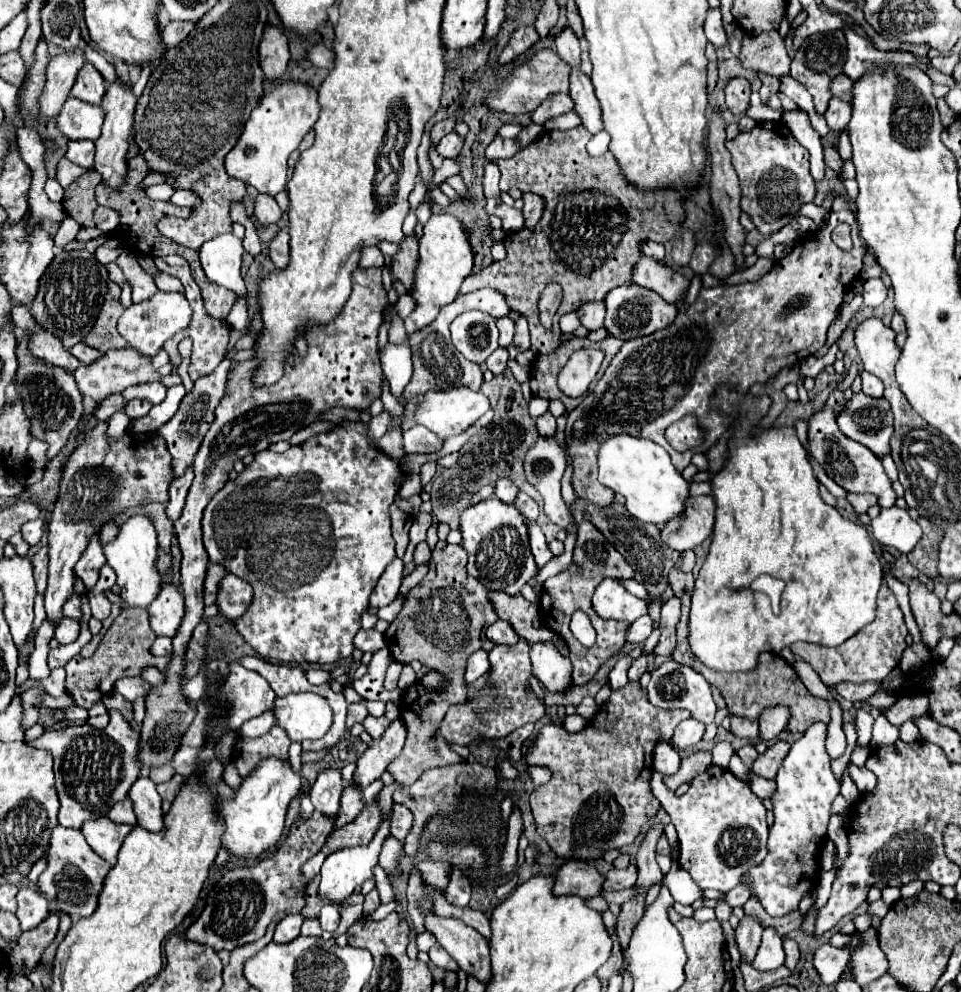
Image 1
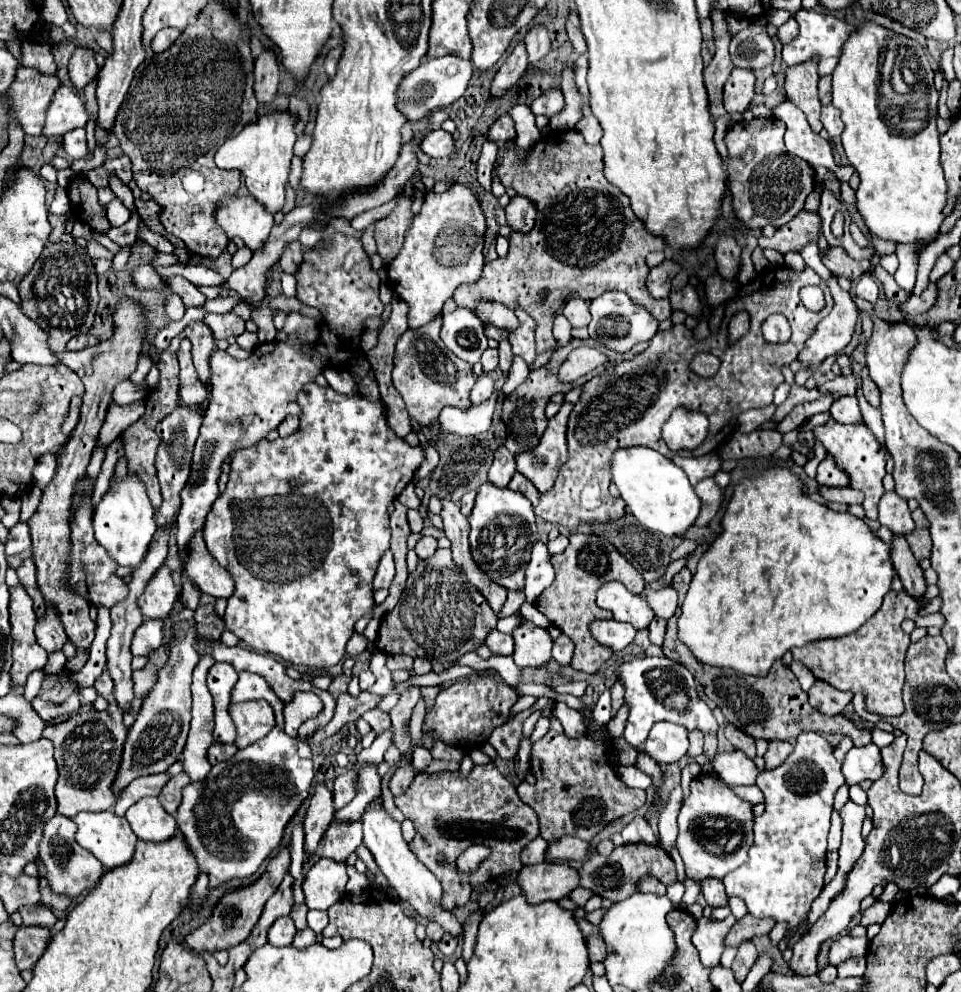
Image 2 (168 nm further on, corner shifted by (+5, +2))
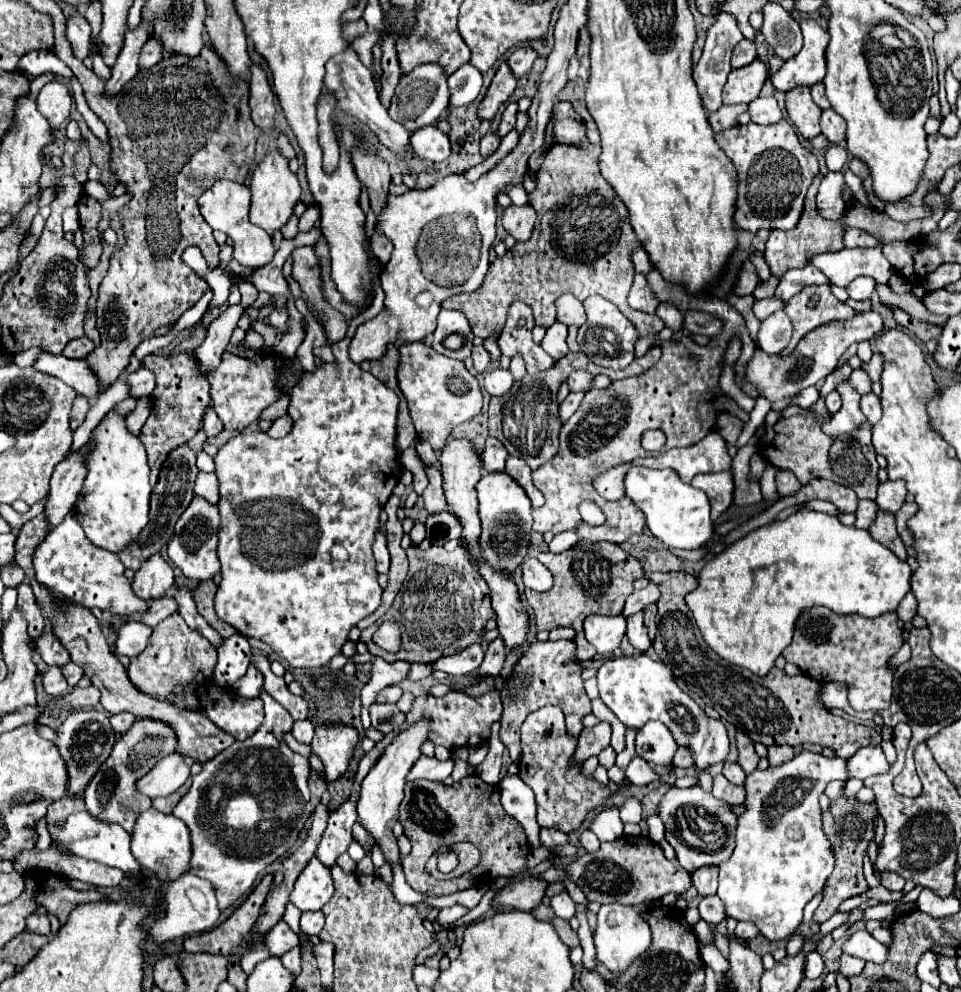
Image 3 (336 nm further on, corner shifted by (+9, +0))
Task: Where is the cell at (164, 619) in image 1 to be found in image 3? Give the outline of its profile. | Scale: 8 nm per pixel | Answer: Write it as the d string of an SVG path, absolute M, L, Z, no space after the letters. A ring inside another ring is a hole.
M153 554L153 558L147 558L147 562L141 564L141 568L135 572L133 592L145 602L153 602L167 596L173 584L173 568L161 558L161 554Z

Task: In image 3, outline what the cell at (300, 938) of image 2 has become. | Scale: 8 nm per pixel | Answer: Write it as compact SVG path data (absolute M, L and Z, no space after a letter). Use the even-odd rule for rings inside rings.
M299 946L291 948L285 956L281 956L283 960L283 966L287 966L289 970L293 970L293 974L299 974L301 972L301 958L299 958Z

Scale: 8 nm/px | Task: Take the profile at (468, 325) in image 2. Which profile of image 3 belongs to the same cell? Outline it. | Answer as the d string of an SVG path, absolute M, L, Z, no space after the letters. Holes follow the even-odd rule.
M441 310L439 324L433 334L433 348L453 360L471 358L473 332L463 312L459 310Z

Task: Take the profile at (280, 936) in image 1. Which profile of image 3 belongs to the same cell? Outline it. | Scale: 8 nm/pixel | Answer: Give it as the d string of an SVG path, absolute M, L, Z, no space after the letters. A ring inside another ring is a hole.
M279 920L269 930L269 934L265 934L263 942L273 956L281 956L281 954L289 952L293 946L299 946L299 936L283 920Z

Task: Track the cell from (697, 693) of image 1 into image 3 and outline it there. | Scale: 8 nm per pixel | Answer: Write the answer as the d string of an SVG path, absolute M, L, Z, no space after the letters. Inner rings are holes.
M645 654L607 660L597 672L597 682L601 700L615 712L625 728L641 730L649 720L663 722L681 746L693 750L695 764L699 768L709 768L711 764L723 762L729 754L729 738L725 726L719 720L709 718L697 706L697 702L675 684L671 668L659 660L651 660Z

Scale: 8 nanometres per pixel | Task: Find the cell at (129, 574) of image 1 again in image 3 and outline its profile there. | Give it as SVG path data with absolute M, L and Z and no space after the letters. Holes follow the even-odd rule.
M113 410L93 430L95 450L87 456L87 478L75 502L75 518L89 540L113 554L123 552L149 524L149 466L141 440L127 432L125 420Z

